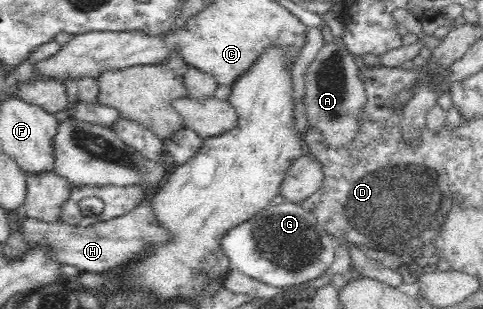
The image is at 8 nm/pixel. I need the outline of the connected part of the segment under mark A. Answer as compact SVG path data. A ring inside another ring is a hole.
M334 39L320 47L316 59L306 69L304 100L309 129L318 129L331 149L342 149L352 143L360 129L367 96L359 68L342 39L339 42Z

